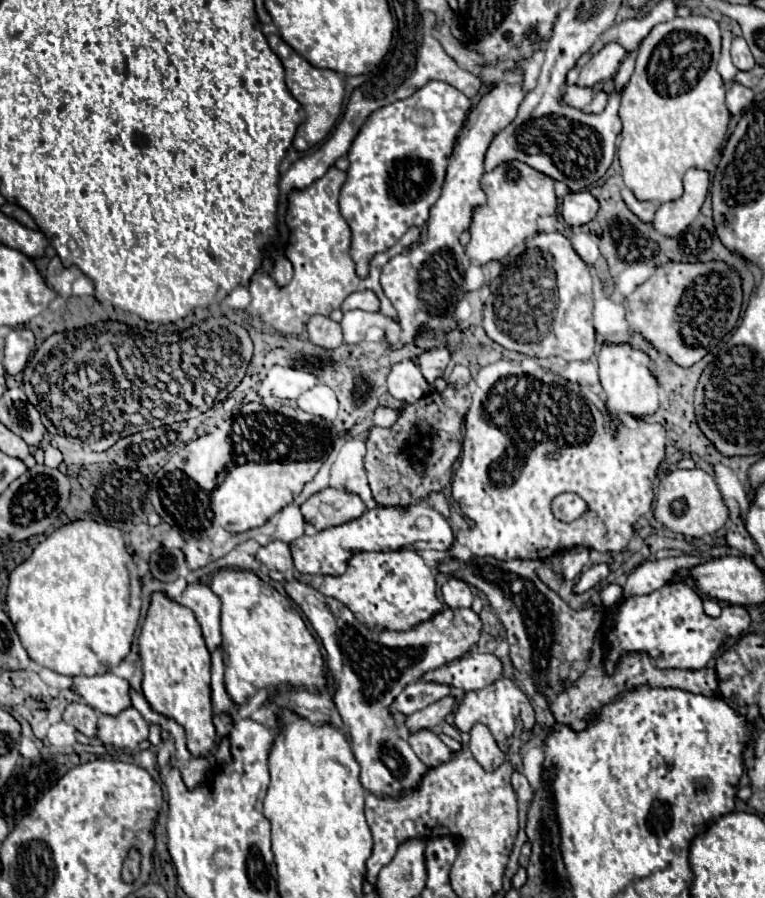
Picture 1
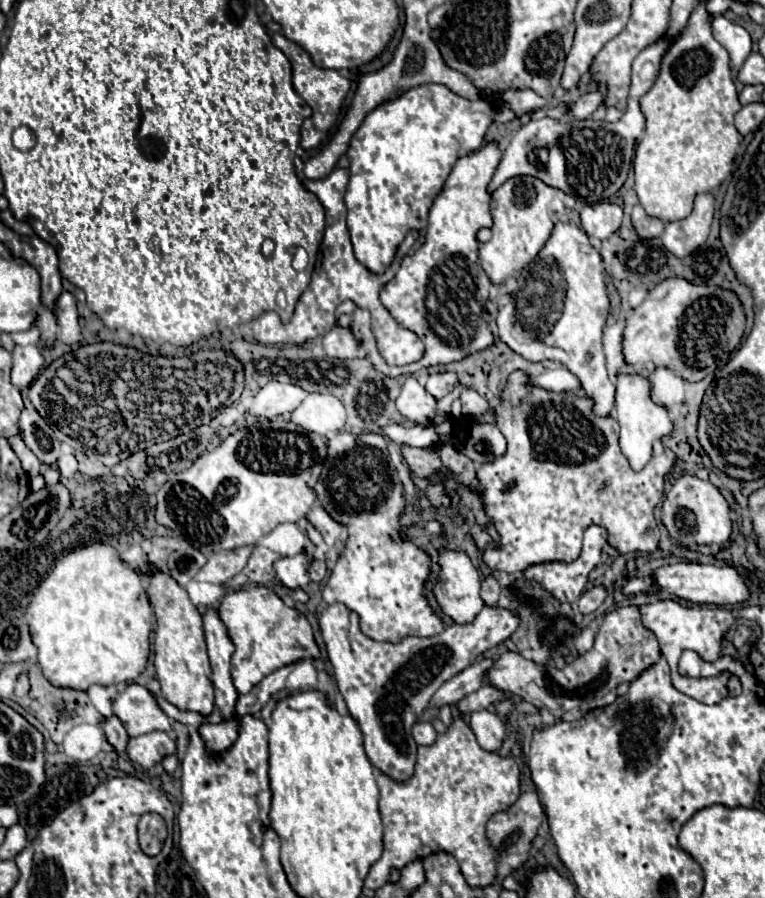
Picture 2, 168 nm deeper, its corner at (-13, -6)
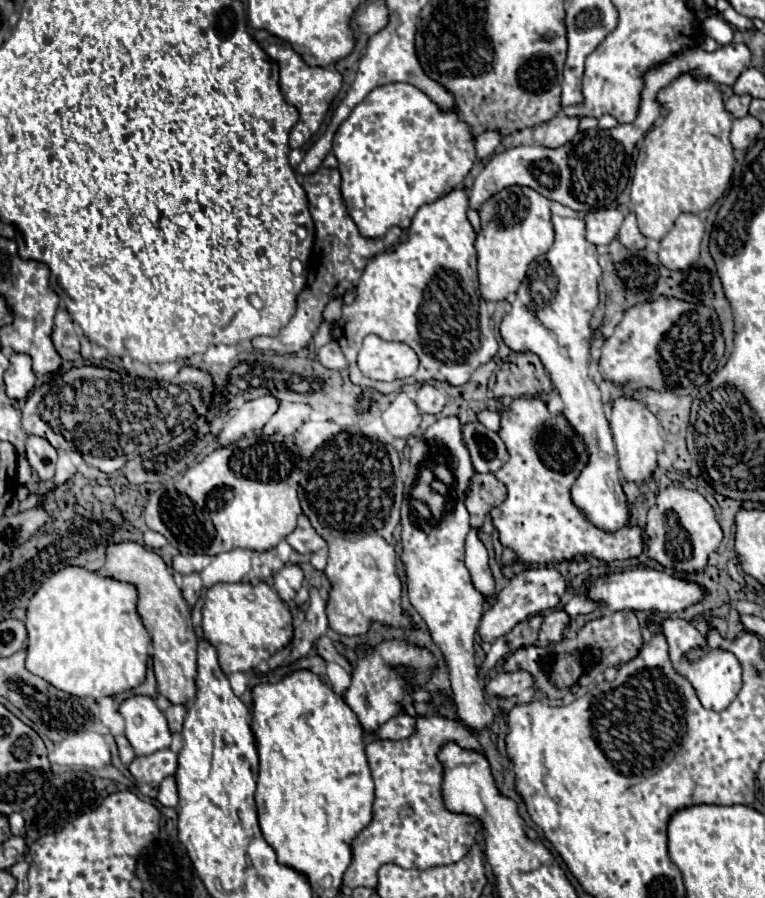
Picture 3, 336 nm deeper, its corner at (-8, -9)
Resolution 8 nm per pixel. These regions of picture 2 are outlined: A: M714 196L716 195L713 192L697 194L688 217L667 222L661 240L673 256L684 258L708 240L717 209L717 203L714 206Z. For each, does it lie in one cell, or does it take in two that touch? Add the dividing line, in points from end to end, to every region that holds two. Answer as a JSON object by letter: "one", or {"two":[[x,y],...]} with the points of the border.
{"A":"one"}

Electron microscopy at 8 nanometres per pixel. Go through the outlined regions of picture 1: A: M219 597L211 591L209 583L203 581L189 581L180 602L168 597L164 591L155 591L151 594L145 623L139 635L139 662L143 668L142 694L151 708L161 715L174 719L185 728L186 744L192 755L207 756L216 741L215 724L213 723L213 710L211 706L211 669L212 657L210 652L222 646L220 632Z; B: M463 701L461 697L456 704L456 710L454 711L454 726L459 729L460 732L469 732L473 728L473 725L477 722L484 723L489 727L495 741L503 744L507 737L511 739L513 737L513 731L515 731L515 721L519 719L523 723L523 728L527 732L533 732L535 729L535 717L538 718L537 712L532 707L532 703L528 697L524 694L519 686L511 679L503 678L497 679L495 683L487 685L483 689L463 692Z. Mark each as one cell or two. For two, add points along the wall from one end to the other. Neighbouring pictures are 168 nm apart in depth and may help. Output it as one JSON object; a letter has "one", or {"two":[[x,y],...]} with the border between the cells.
{"A":{"two":[[179,604],[186,606],[194,615],[200,627],[203,642],[209,652]]},"B":"one"}

